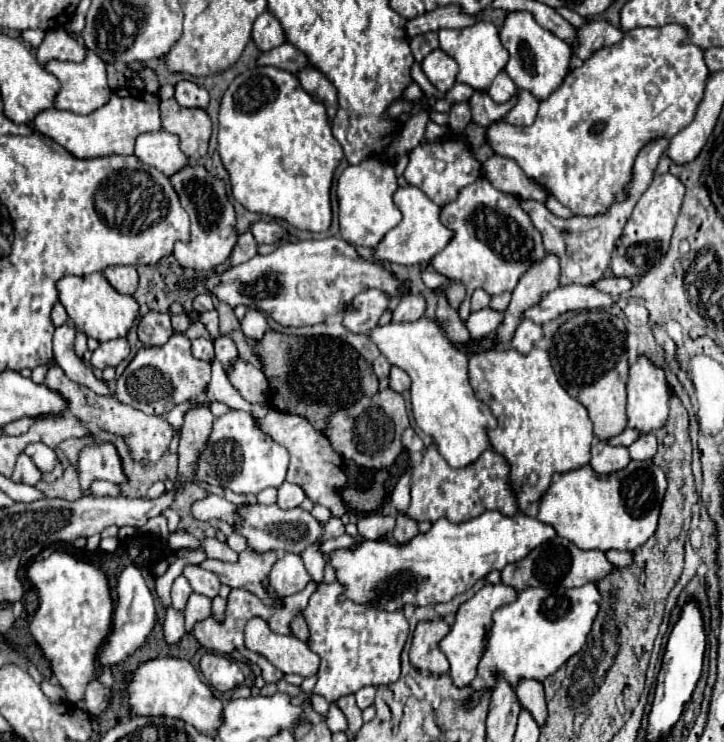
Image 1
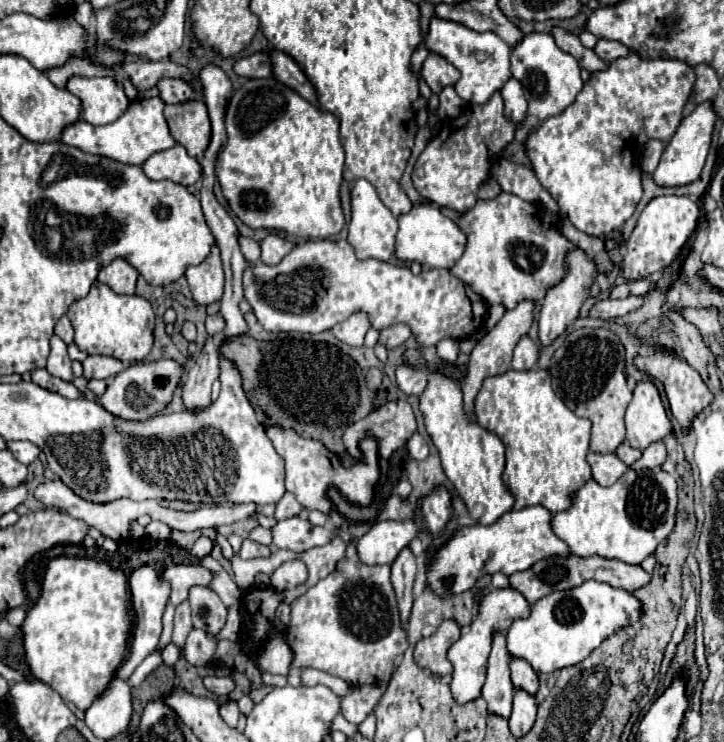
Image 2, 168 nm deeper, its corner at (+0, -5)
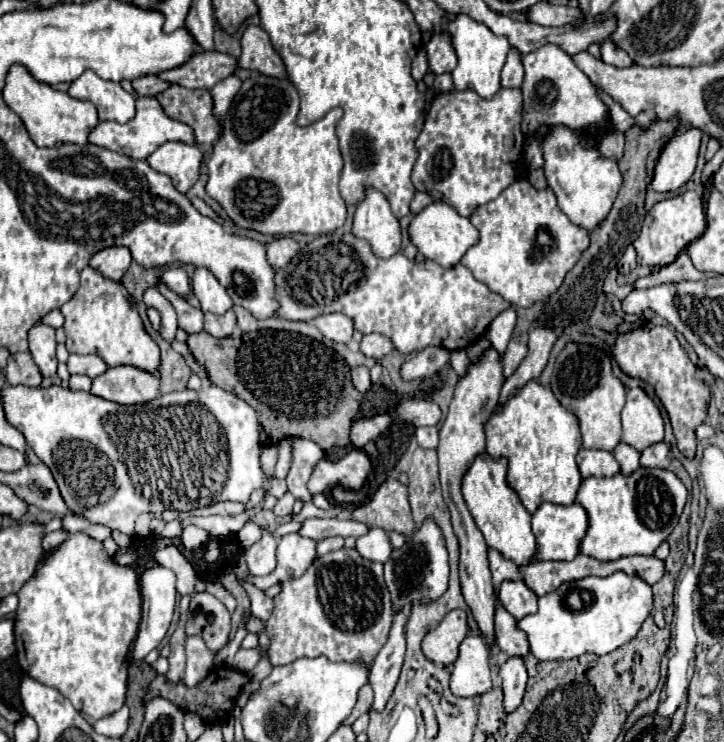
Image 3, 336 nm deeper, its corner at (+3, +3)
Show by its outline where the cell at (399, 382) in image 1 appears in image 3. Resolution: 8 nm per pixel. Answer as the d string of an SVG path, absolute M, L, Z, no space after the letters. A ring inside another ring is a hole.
M428 346L424 350L420 350L414 358L406 360L400 368L400 376L402 380L410 382L416 378L428 378L434 376L446 362L448 362L450 352L442 346Z

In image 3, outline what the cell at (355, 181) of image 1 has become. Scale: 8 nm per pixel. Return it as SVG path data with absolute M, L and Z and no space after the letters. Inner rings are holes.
M366 188L364 200L360 200L356 206L352 234L368 240L372 252L380 258L394 256L400 250L400 224L382 192Z

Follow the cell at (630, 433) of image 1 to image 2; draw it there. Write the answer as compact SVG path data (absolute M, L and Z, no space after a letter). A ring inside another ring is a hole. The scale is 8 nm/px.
M623 442L619 448L617 448L617 452L615 452L627 466L631 466L635 460L639 460L639 456L641 456L641 450L635 450L635 448L631 448L627 442Z

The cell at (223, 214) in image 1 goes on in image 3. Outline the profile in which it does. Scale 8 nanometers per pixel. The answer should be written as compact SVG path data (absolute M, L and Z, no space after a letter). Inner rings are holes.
M204 266L194 270L192 292L200 300L202 310L208 310L212 314L224 314L228 308L232 308L232 298L228 296L226 288Z

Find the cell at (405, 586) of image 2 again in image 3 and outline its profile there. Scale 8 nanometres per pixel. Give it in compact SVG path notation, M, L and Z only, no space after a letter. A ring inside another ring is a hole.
M396 610L394 622L390 628L390 638L370 666L368 682L372 684L372 690L374 690L374 706L372 708L376 708L376 710L382 710L386 706L386 702L398 682L400 670L402 670L402 660L404 660L404 652L406 652L404 624L406 624L406 612Z

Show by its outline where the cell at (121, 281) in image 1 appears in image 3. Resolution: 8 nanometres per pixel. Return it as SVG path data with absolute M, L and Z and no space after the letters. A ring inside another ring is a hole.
M124 246L106 248L104 252L98 252L96 256L92 256L92 260L90 260L90 266L96 272L100 272L104 278L114 280L114 282L122 280L122 276L130 268L130 264L132 264L132 256L130 256L128 248L124 248Z

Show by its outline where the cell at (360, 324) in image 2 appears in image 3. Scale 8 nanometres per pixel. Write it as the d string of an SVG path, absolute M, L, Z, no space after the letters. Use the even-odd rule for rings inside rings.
M324 314L324 316L318 316L316 320L314 320L314 324L318 326L318 330L326 336L326 338L330 338L330 340L334 340L334 342L342 342L342 344L346 344L346 342L350 342L352 340L352 334L354 334L354 322L352 322L352 318L348 318L346 314Z

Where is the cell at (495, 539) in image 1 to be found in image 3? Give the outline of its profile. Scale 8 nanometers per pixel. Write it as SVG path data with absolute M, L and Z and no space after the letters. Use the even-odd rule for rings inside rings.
M542 502L532 514L532 534L536 536L536 562L542 560L572 560L578 554L578 544L588 528L588 516L580 504L556 506Z

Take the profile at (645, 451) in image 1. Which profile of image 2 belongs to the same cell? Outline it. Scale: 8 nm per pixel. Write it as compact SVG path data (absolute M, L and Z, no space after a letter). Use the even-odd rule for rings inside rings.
M655 442L651 444L647 450L643 450L643 456L641 460L637 460L631 468L633 470L643 470L643 468L657 468L665 462L665 456L667 456L667 450L665 450L665 444L663 442Z

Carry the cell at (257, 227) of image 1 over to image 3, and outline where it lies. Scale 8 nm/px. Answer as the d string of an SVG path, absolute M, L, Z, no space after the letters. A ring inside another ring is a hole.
M280 236L280 238L274 238L270 244L266 244L268 262L274 268L280 268L280 266L288 264L288 260L292 260L292 256L298 250L300 250L300 246L292 236Z

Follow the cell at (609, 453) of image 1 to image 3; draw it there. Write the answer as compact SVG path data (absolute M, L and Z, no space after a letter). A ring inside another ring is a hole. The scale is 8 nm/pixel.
M582 448L578 452L578 468L582 478L588 476L614 476L616 472L620 472L620 464L616 462L612 452L606 450L590 450L590 448Z

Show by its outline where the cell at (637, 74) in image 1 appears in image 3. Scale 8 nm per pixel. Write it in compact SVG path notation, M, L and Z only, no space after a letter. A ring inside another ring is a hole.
M590 124L586 128L568 128L568 126L548 126L548 132L540 136L544 150L544 174L548 186L558 198L560 210L570 218L572 224L592 232L608 216L612 202L618 196L622 186L622 174L612 158L604 158L600 152L600 142L608 134L608 128Z

